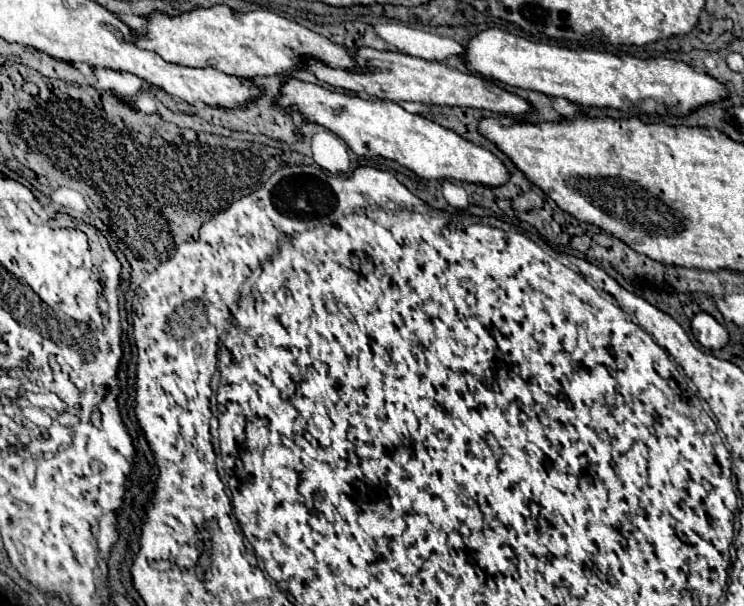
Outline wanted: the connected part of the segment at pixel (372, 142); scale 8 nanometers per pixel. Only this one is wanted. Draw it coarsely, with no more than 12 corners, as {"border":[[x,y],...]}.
{"border":[[288,78],[280,104],[354,154],[506,186],[490,150],[396,102]]}

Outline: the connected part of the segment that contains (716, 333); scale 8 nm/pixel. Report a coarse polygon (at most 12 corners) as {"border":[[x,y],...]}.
{"border":[[706,312],[692,318],[692,334],[708,350],[728,344],[726,328]]}

